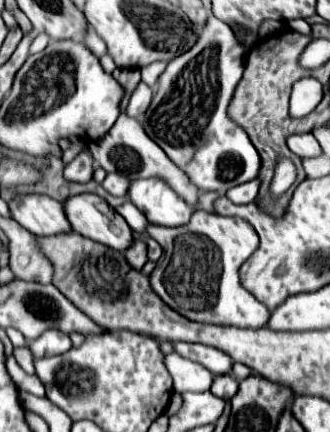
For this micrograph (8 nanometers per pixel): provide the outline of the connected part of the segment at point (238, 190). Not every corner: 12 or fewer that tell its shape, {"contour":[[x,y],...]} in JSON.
{"contour":[[260,180],[234,186],[226,192],[234,204],[256,200]]}

